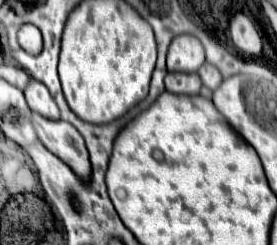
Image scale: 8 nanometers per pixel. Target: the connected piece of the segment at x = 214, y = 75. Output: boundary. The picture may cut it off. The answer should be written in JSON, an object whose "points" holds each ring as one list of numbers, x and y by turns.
{"points":[[203,63,203,65,201,65,201,69,199,69,197,73,199,73,199,77,201,77,203,85,205,85,205,87,209,87,209,89,213,89,213,91,215,91,215,89,221,85,221,81,223,81,223,77,221,77,219,69,217,69,217,67,213,67,213,65,209,65,209,63]]}

